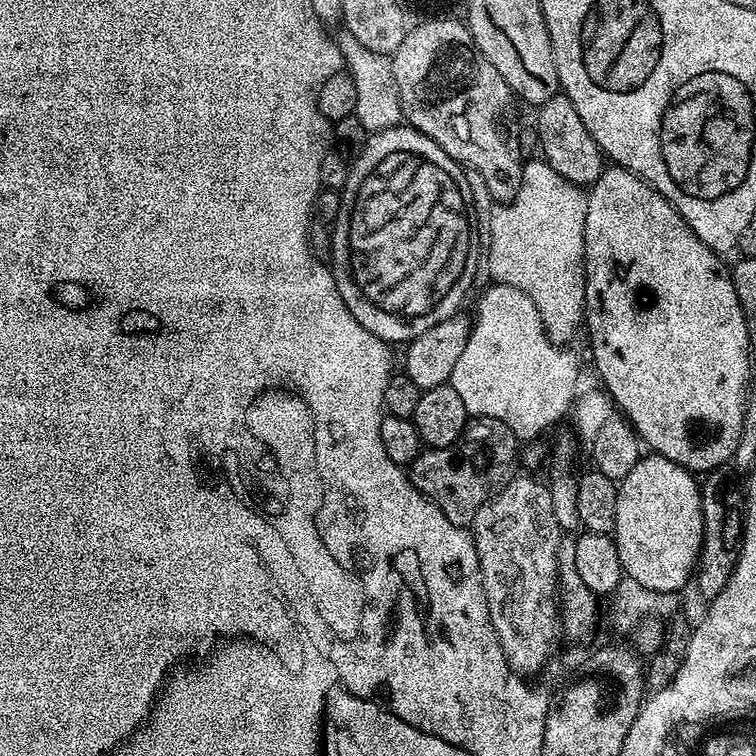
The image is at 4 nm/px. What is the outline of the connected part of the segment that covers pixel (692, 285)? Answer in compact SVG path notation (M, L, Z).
M619 166L605 167L598 179L587 189L588 205L586 206L586 230L584 231L584 315L586 329L592 339L592 360L596 363L596 372L600 375L599 383L603 385L613 405L622 411L623 419L636 429L636 435L645 445L648 444L653 453L670 458L681 464L693 474L708 474L720 470L724 463L731 461L736 454L738 438L742 434L744 421L744 397L748 390L748 331L746 318L742 314L742 306L738 302L738 294L734 290L734 282L729 265L723 264L721 257L706 246L690 230L690 226L674 210L674 206L658 194L646 181L635 172Z

